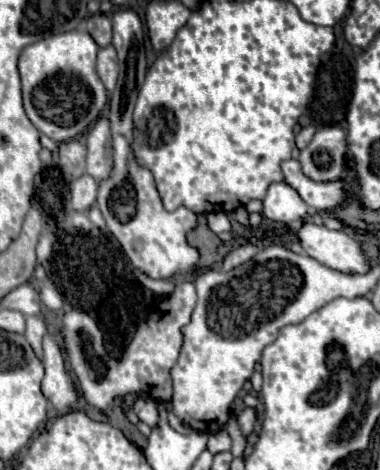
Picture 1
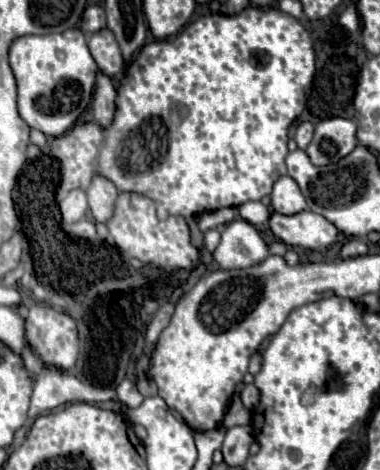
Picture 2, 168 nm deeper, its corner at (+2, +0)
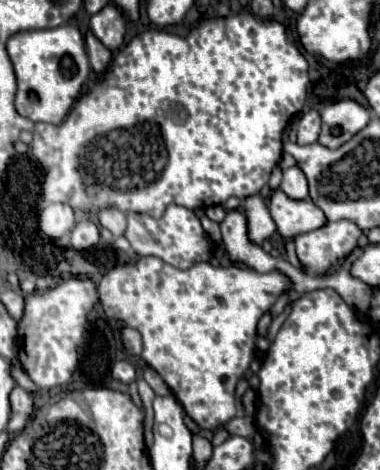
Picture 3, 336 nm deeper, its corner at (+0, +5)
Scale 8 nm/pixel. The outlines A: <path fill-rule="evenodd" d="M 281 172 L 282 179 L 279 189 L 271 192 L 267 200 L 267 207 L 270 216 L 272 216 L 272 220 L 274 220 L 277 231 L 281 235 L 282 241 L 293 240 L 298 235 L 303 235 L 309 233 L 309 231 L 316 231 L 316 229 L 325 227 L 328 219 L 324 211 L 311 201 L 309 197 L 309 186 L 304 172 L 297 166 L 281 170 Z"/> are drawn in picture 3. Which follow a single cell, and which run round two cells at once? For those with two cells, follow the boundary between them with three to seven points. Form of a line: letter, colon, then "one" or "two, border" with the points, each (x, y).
A: two, border (279, 187), (292, 199), (310, 199)

